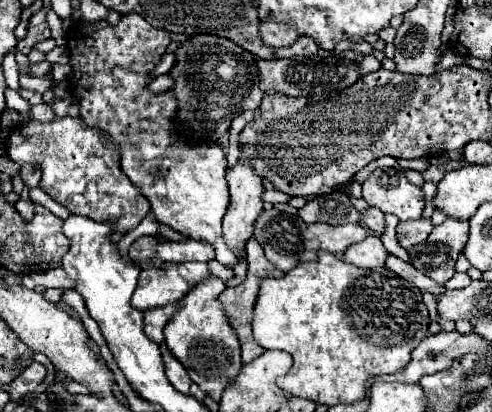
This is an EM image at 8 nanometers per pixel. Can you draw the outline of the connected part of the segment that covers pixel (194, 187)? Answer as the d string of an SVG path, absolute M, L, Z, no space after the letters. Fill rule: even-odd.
M121 16L121 20L111 26L107 20L101 22L73 22L67 34L67 48L69 48L69 64L73 69L72 81L69 88L79 104L79 116L89 128L103 130L111 142L121 148L119 166L129 176L129 180L141 190L141 194L151 202L151 210L159 224L169 226L171 230L187 236L199 238L209 242L219 260L225 266L235 266L239 260L227 248L221 236L221 220L229 206L229 186L225 180L227 160L221 144L187 144L187 140L179 140L175 136L175 108L179 108L175 94L171 90L163 94L153 94L147 86L153 78L149 74L159 64L161 56L167 52L171 36L161 28L151 28L147 20L141 16ZM155 172L161 172L155 176Z

